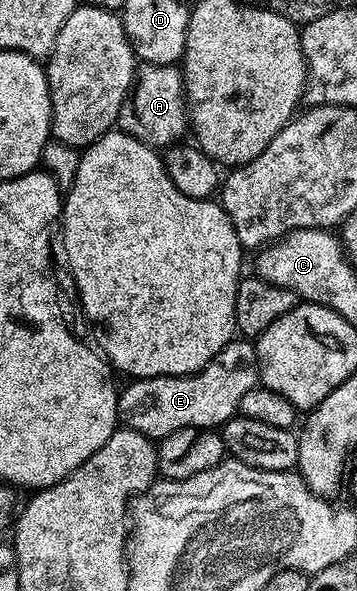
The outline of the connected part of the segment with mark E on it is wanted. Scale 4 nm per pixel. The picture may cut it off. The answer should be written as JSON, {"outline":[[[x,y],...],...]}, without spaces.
{"outline":[[[232,341],[196,375],[161,375],[129,383],[131,384],[126,389],[124,387],[119,392],[119,422],[131,431],[161,441],[168,437],[168,433],[176,433],[176,429],[218,429],[233,419],[240,405],[240,397],[244,397],[248,389],[259,386],[258,358],[253,342]]]}

